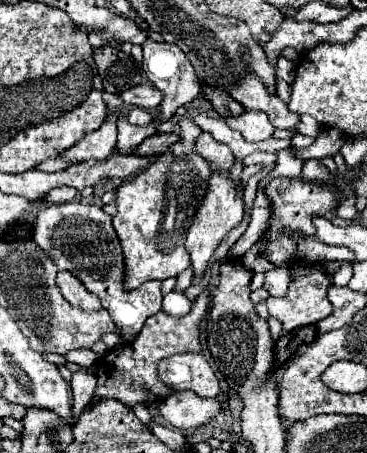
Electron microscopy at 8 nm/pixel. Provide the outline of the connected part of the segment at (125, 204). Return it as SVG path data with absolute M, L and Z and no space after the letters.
M192 118L178 120L174 124L174 134L178 134L180 140L176 144L172 144L166 152L162 152L158 156L158 160L154 160L154 164L150 164L150 168L138 172L138 176L132 176L130 180L124 180L118 186L118 194L116 194L118 214L112 218L112 226L122 242L122 250L124 250L126 288L138 288L146 280L154 280L154 278L164 280L170 276L178 276L180 272L184 272L190 266L190 256L184 250L184 240L186 240L186 232L198 212L198 204L202 204L202 200L206 196L206 188L208 188L206 182L212 176L212 168L210 168L208 160L204 160L202 156L198 156L198 152L194 152L194 144L202 132L204 130L198 124L194 124Z

